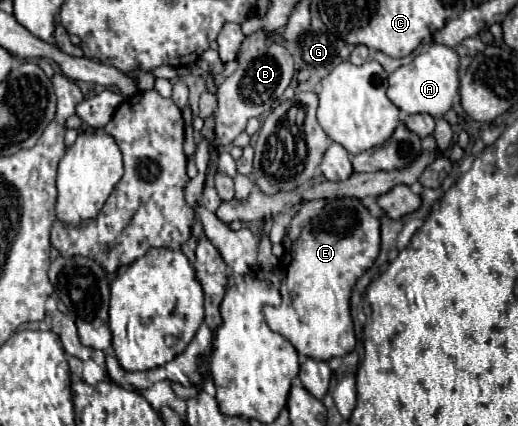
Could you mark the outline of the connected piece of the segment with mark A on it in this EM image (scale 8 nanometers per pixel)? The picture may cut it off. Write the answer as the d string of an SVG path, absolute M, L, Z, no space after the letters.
M433 43L425 53L419 53L409 65L403 65L389 75L387 97L395 107L399 107L409 115L429 113L435 119L443 117L451 109L451 103L459 91L457 67L459 67L459 57L455 49Z

